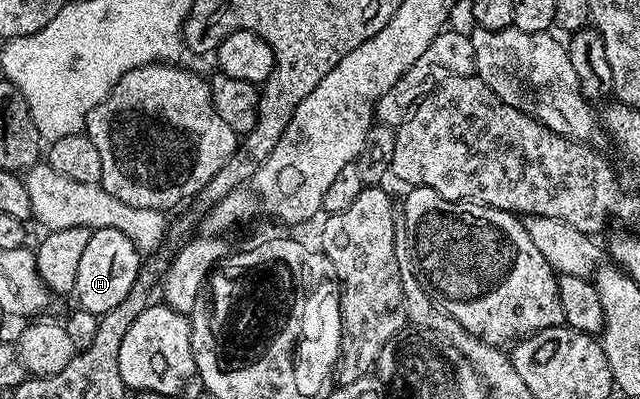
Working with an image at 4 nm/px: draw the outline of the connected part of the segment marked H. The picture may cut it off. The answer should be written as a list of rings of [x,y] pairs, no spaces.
[[[103,227],[97,231],[92,231],[90,241],[86,244],[86,249],[82,252],[80,264],[78,264],[78,281],[74,298],[77,299],[79,310],[89,311],[97,317],[104,315],[114,305],[122,302],[122,297],[130,293],[134,281],[140,272],[142,253],[118,229]]]

